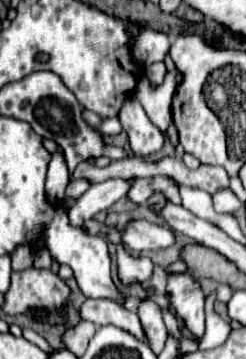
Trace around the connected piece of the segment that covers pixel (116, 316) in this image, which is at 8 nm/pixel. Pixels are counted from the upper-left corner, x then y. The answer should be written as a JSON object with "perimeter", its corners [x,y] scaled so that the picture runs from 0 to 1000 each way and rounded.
{"perimeter":[[[350,833],[325,866],[341,894],[374,894],[390,911],[415,905],[472,905],[520,928],[537,928],[553,944],[585,950],[585,916],[569,905],[569,889],[553,872],[512,866],[463,838],[439,833]]]}

